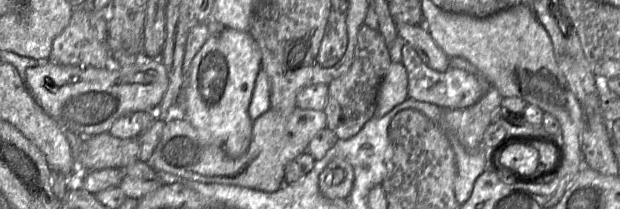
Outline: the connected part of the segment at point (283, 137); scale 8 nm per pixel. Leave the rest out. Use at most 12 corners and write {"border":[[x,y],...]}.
{"border":[[269,109],[232,158],[182,116],[147,163],[191,181],[275,192],[326,126]]}

